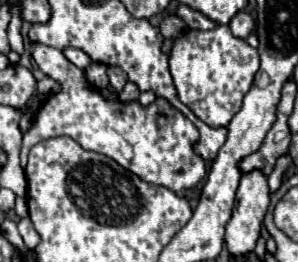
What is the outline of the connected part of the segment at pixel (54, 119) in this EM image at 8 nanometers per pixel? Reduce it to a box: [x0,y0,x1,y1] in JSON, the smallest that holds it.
[20,45,206,191]

